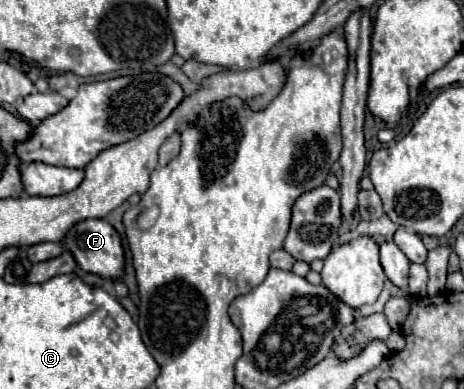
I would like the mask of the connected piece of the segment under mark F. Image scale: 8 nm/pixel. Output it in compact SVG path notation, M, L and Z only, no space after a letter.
M86 219L86 221L80 221L76 223L66 239L64 239L64 245L68 251L72 251L72 255L76 257L78 265L82 271L86 273L94 273L94 275L100 275L102 279L120 279L124 275L124 247L122 247L122 241L120 241L120 235L118 231L104 219Z

